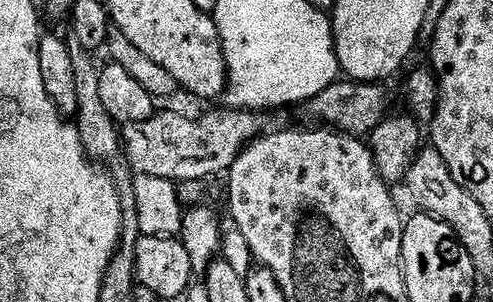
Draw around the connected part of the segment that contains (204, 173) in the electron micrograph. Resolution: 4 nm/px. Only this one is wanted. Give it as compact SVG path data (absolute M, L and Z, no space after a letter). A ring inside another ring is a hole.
M212 109L198 119L184 119L178 114L155 112L148 120L127 122L121 127L122 149L126 152L126 160L130 163L135 175L162 177L175 184L201 183L202 178L210 178L213 174L225 175L230 166L240 156L240 152L256 138L262 137L261 113L253 110Z

